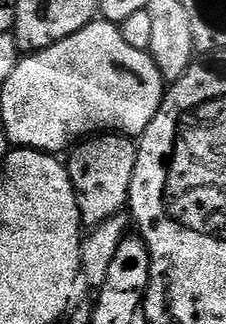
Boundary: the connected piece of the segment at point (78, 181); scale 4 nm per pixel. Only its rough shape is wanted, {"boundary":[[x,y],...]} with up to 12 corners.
{"boundary":[[116,133],[68,152],[81,222],[126,210],[136,142]]}

